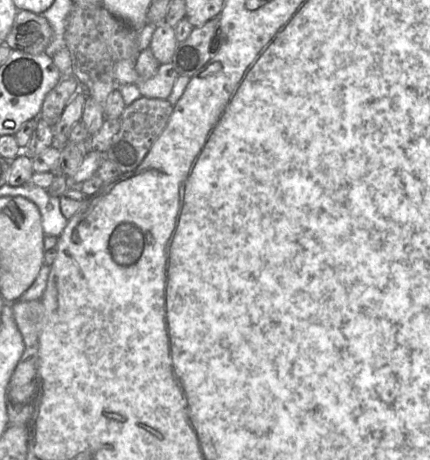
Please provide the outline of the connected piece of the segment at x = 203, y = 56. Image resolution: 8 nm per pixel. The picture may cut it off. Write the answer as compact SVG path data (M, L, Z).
M219 17L201 27L194 27L189 37L178 42L172 64L179 76L197 75L216 52L219 33Z

